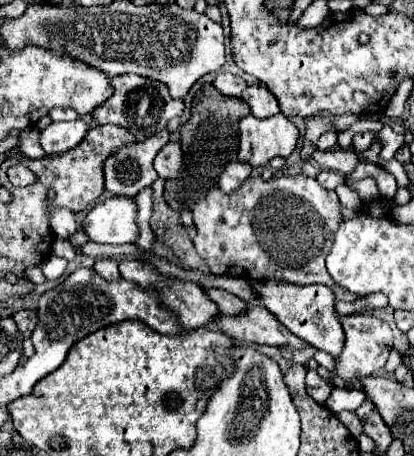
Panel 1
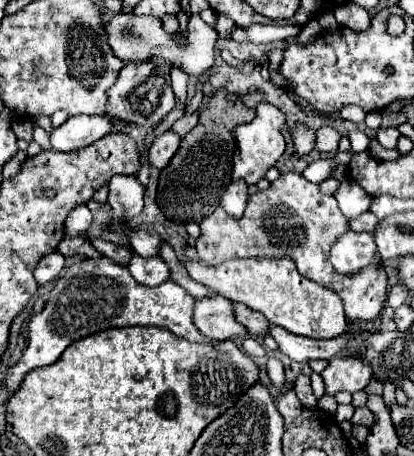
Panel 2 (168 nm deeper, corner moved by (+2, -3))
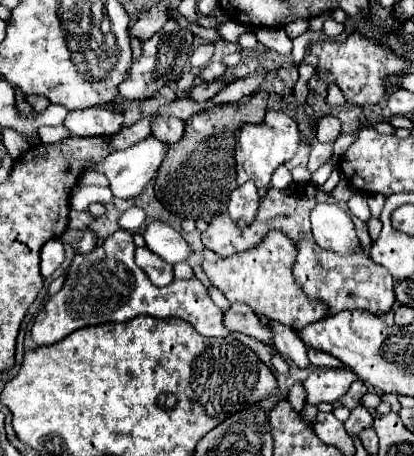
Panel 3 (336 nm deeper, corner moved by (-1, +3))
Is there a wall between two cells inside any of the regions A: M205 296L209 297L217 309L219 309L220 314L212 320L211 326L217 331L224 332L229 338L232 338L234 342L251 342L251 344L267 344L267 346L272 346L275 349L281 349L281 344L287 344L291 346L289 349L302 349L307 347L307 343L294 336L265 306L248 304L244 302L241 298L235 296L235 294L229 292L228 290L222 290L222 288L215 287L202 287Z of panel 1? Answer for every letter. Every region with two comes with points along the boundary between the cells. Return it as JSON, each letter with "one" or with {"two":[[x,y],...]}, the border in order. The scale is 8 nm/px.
{"A":{"two":[[249,304],[239,314],[220,313]]}}

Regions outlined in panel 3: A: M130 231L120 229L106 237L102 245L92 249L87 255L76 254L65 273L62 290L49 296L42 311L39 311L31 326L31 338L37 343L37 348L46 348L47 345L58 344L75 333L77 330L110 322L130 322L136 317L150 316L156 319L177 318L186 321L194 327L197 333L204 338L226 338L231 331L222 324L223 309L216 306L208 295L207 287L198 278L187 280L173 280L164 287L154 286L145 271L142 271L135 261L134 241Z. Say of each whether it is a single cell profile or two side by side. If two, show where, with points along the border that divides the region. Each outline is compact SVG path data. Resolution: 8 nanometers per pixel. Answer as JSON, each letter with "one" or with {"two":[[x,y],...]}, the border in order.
{"A":"one"}

